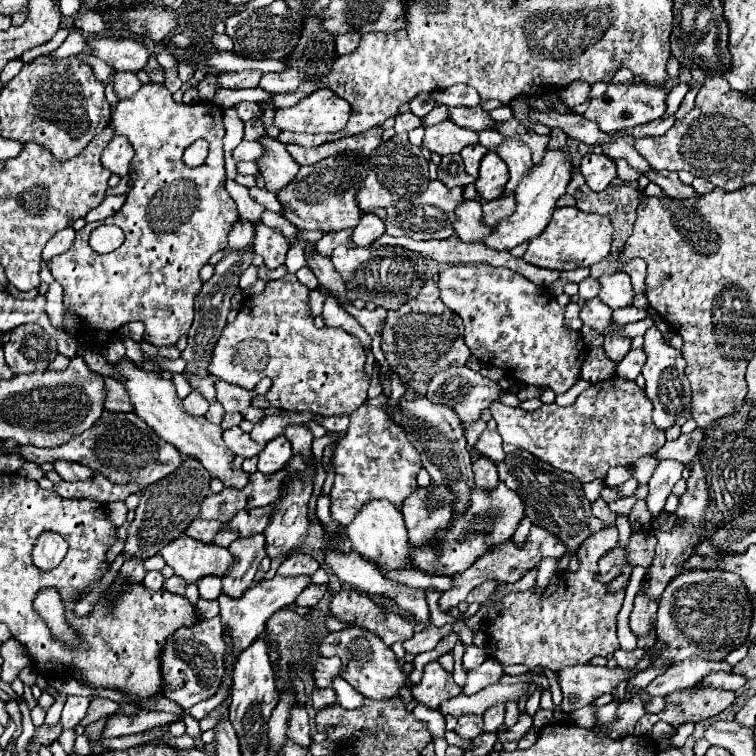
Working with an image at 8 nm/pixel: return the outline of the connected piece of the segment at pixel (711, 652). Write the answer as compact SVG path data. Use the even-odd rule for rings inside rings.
M685 570L681 574L677 574L665 588L661 600L659 600L659 608L655 614L655 630L657 630L657 642L651 648L651 660L653 664L659 666L667 666L673 662L683 662L691 656L699 656L703 660L725 660L725 656L729 652L733 652L735 648L739 648L741 644L745 644L747 640L747 632L751 628L751 596L747 594L747 586L743 584L743 580L739 580L739 576L735 576L735 572L725 572L725 570ZM659 644L663 644L665 648L661 652L657 652Z

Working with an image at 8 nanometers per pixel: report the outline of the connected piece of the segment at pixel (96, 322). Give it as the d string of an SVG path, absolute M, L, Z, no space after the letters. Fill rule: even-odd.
M143 84L133 98L119 100L111 116L111 126L115 134L125 136L135 150L129 170L133 186L127 194L123 208L101 224L117 224L125 232L125 242L111 254L97 254L89 246L89 234L93 230L93 224L89 222L83 230L77 232L77 238L67 252L51 258L49 268L53 272L53 278L63 286L65 306L69 306L71 312L83 318L81 331L92 338L81 339L82 343L87 346L107 343L110 335L114 334L121 324L125 324L125 320L141 320L145 324L147 342L155 346L175 346L175 342L189 332L193 322L193 300L203 284L199 278L199 270L209 262L215 252L227 246L227 232L237 220L237 206L225 190L225 126L221 118L221 108L211 102L179 104L173 100L165 84ZM197 138L205 138L209 142L209 156L201 166L187 168L183 164L183 152Z

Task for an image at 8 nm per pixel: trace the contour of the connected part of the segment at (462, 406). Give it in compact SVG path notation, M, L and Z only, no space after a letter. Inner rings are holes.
M455 366L455 368L447 368L431 378L427 398L435 404L443 404L443 406L451 408L453 412L457 412L457 416L459 416L459 420L463 420L463 424L473 424L481 418L483 410L487 410L491 406L491 402L497 402L501 398L501 394L507 394L507 392L495 380L485 378L467 366L463 366L463 368Z

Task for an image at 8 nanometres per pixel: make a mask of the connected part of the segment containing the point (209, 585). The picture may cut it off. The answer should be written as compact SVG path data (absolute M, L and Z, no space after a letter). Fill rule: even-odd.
M203 576L203 580L199 580L197 586L199 586L201 598L207 598L207 600L215 600L221 592L219 576Z

